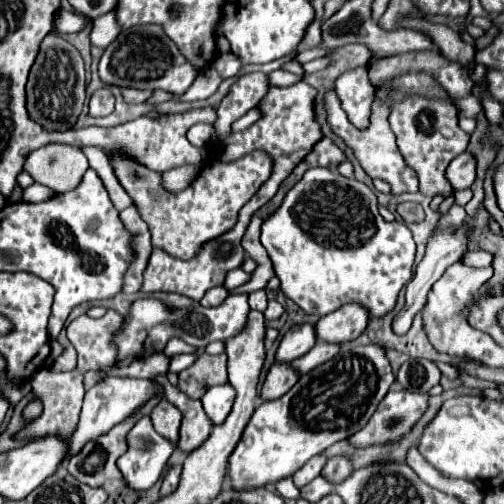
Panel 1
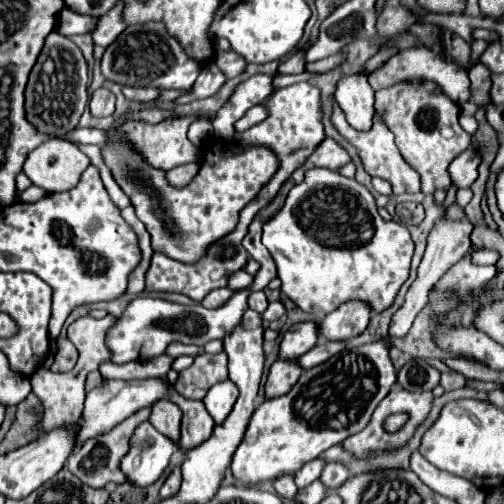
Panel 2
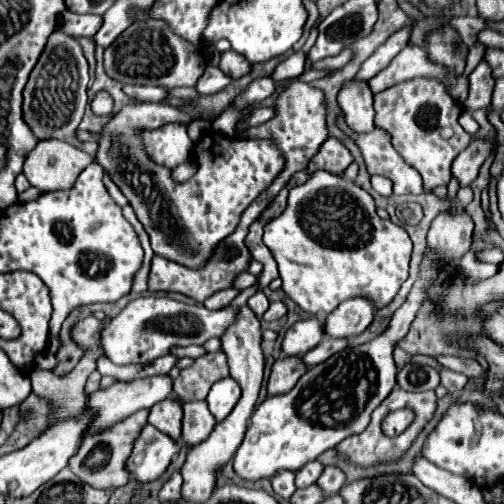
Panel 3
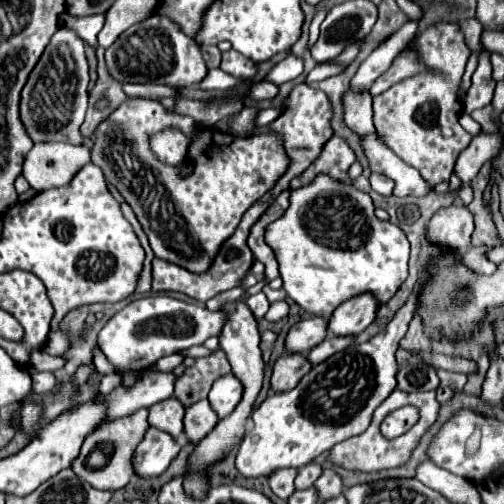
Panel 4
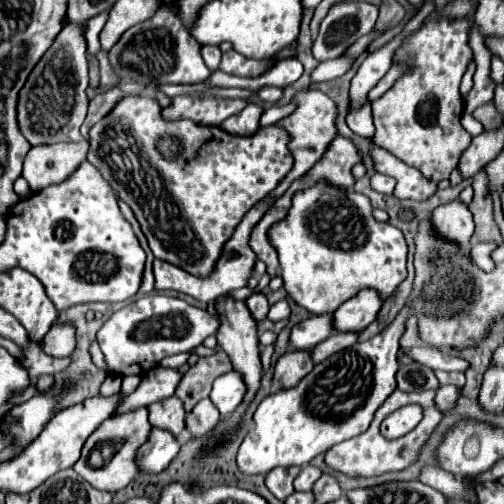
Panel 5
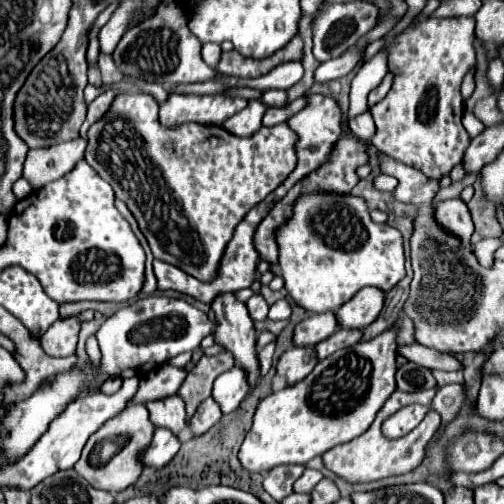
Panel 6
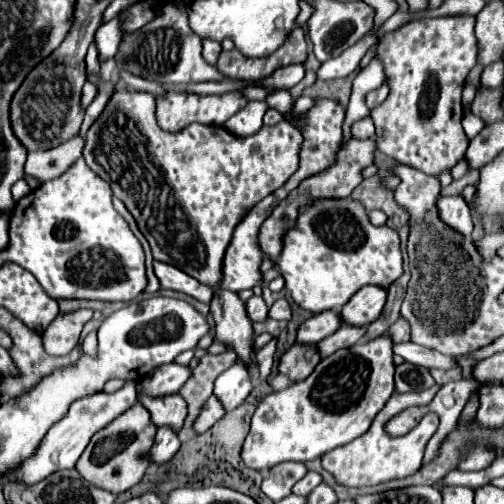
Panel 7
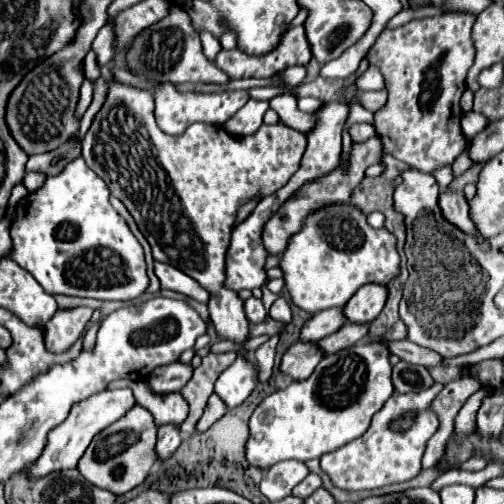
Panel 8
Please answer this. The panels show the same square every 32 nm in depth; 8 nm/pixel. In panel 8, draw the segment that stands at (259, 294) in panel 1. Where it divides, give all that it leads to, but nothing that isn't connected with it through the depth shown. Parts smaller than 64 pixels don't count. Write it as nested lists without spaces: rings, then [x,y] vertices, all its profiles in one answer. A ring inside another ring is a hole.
[[[248,298],[246,302],[244,302],[244,308],[246,308],[246,316],[248,316],[248,320],[250,322],[262,322],[264,318],[266,318],[266,308],[264,308],[264,304],[262,304],[262,300],[260,298]]]

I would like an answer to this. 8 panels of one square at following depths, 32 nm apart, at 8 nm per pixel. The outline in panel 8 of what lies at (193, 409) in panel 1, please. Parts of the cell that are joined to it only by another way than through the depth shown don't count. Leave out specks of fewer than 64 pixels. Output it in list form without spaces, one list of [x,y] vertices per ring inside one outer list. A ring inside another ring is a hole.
[[[212,394],[210,400],[208,400],[208,404],[206,404],[206,408],[204,408],[202,418],[196,422],[196,432],[204,432],[204,430],[208,430],[208,428],[210,428],[216,420],[220,420],[224,414],[226,414],[224,402],[222,402],[216,394]]]

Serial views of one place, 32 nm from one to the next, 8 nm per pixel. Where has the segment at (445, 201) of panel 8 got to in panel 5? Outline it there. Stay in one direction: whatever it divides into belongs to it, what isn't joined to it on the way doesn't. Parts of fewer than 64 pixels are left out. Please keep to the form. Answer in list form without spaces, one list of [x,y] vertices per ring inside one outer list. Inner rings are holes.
[[[454,200],[450,204],[436,208],[436,212],[430,218],[430,224],[436,236],[440,236],[442,240],[454,242],[462,250],[470,248],[470,236],[474,232],[474,222],[472,222],[472,214],[466,204],[460,204]]]

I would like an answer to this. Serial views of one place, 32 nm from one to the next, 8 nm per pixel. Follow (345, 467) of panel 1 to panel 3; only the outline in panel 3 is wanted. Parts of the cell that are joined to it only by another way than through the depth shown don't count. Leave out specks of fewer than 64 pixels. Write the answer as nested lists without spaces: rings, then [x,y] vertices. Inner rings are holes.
[[[326,466],[322,476],[318,478],[318,484],[320,488],[324,488],[324,496],[330,496],[332,492],[338,492],[346,482],[346,474],[336,468],[336,466]]]

